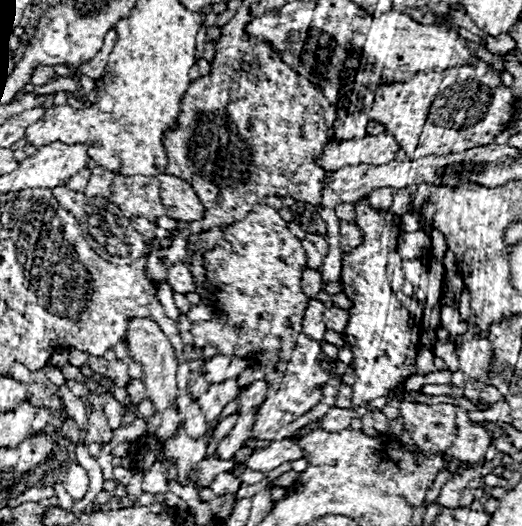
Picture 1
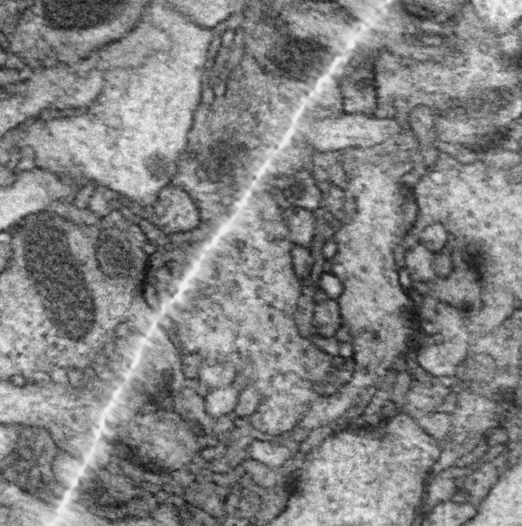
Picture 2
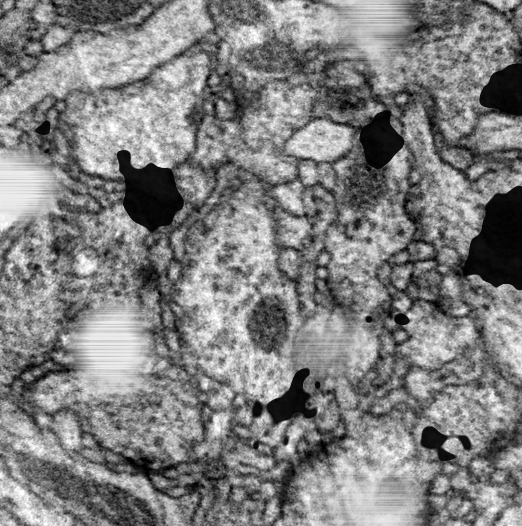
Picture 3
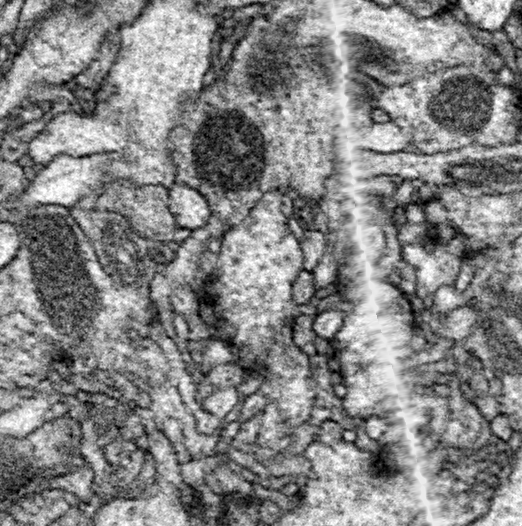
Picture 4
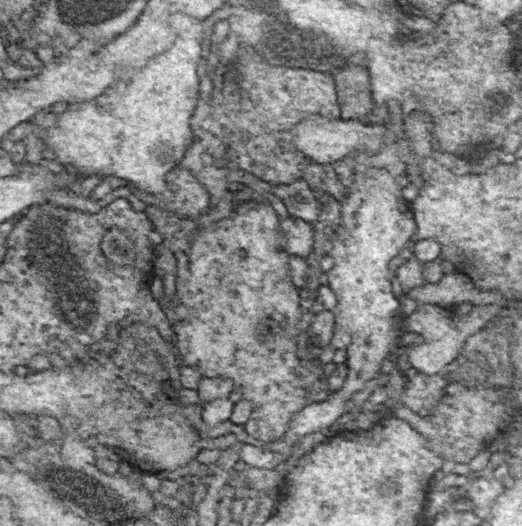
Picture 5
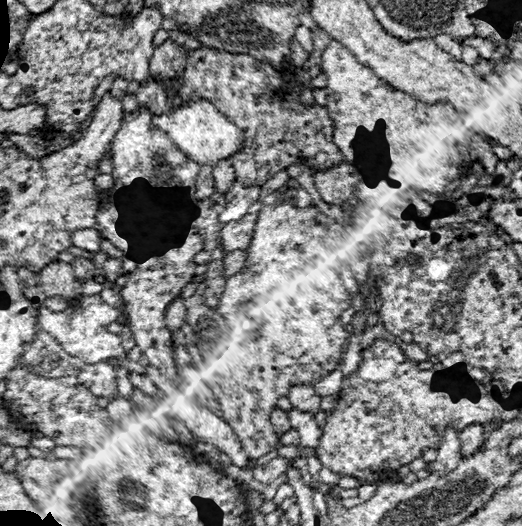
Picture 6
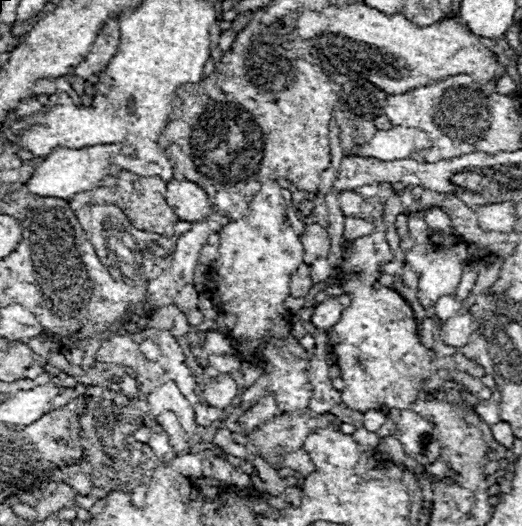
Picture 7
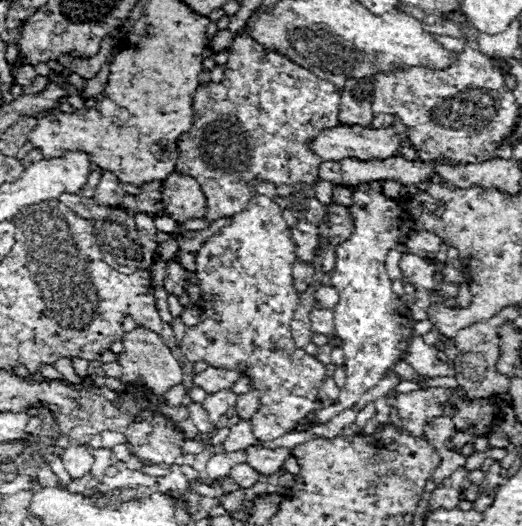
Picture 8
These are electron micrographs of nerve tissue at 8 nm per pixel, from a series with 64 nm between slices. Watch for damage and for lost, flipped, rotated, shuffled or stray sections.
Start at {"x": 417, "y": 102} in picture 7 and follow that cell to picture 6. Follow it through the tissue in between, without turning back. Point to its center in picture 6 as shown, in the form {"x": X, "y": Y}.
{"x": 69, "y": 56}

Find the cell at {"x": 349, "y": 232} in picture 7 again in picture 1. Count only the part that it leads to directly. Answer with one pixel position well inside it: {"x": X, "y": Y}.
{"x": 351, "y": 237}

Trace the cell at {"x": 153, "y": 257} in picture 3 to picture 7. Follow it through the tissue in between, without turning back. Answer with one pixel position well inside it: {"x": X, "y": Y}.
{"x": 188, "y": 299}

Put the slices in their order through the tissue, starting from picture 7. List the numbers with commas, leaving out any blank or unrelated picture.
7, 4, 1, 8, 2, 5, 6, 3

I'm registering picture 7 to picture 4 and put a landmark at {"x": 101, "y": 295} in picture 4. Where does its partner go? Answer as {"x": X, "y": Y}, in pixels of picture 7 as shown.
{"x": 99, "y": 288}

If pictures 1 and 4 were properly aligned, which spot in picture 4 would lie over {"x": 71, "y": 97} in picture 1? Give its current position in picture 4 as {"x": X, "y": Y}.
{"x": 70, "y": 109}

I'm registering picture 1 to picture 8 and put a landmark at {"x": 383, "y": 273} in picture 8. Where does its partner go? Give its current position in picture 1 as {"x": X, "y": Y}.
{"x": 386, "y": 282}

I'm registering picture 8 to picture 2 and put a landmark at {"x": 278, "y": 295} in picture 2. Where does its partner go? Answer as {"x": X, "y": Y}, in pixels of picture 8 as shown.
{"x": 277, "y": 307}

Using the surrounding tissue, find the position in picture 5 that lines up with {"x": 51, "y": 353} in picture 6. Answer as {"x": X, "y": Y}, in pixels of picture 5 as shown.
{"x": 471, "y": 358}

